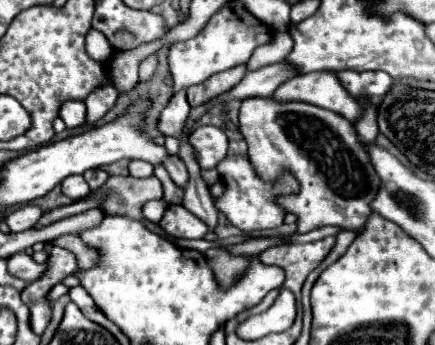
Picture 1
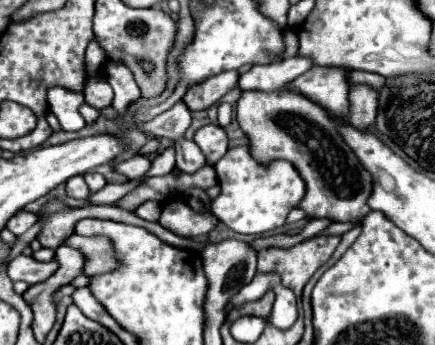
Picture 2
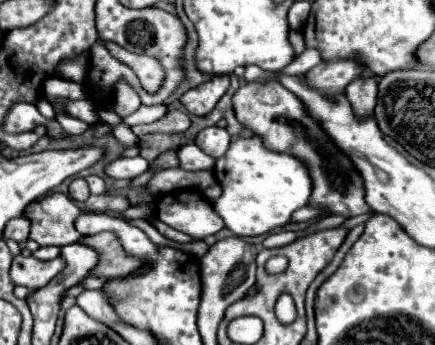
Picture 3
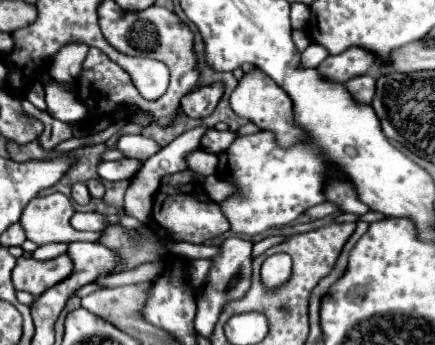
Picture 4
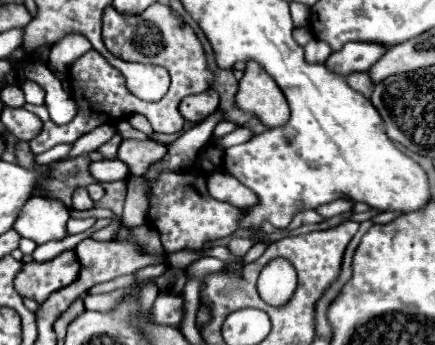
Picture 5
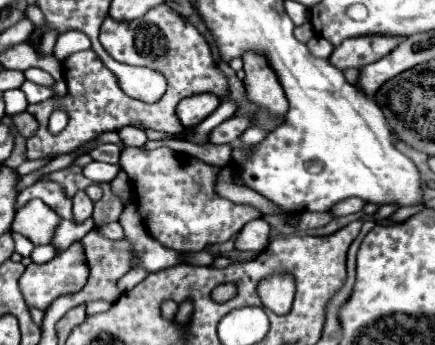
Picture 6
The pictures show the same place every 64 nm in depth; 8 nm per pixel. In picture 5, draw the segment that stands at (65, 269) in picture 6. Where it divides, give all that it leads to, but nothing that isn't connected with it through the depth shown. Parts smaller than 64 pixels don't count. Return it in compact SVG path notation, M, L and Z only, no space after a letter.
M66 250L50 262L28 262L18 272L14 286L16 290L36 302L44 302L52 292L66 288L80 274L80 262L74 250Z

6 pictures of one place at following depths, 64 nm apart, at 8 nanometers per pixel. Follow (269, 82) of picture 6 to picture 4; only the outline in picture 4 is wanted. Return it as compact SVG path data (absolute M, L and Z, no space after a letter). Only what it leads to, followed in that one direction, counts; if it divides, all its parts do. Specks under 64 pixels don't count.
M252 68L248 74L244 74L244 78L238 82L236 90L230 96L230 104L238 116L248 118L262 130L272 130L276 134L276 140L280 142L280 146L288 146L288 144L292 146L296 142L296 138L304 136L304 132L300 128L296 128L296 124L294 124L292 100L270 76L260 72L260 68Z

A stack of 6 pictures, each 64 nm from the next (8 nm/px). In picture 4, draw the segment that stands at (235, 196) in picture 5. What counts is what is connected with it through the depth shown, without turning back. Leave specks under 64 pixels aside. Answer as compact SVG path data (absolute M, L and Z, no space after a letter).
M208 176L206 182L204 182L204 190L206 190L206 194L208 194L214 202L226 200L226 196L230 196L230 194L234 192L232 184L228 184L226 180L220 180L218 176Z

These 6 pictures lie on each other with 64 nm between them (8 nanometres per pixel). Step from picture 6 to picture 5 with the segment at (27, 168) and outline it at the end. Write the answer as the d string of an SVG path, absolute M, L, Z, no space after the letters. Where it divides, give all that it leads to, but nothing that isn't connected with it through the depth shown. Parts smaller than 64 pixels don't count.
M59 144L54 148L37 155L35 157L35 162L40 166L48 166L51 163L64 158L71 150L72 146L72 144Z

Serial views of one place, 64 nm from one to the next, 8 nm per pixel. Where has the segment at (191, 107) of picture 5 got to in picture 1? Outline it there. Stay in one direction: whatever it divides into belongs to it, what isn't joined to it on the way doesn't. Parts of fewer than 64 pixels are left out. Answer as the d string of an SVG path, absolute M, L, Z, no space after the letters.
M236 66L236 68L230 68L230 70L224 70L224 72L218 72L214 76L210 76L202 84L190 86L186 90L188 104L192 108L200 106L200 104L206 104L208 100L212 100L212 98L228 92L228 88L234 88L242 80L244 74L246 74L246 66Z

